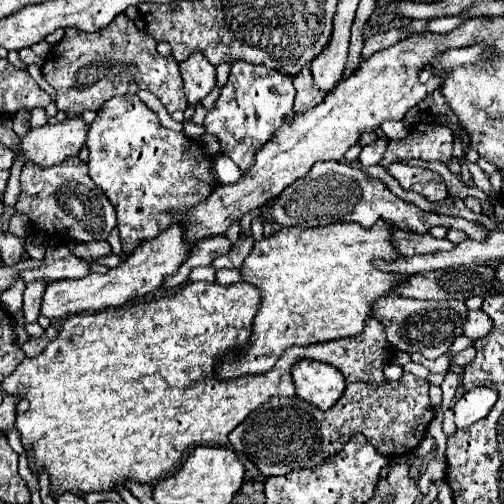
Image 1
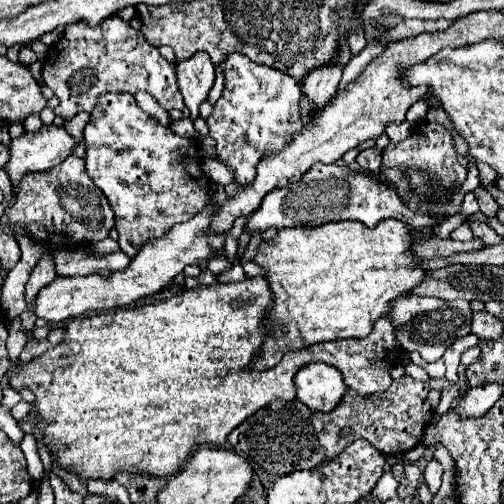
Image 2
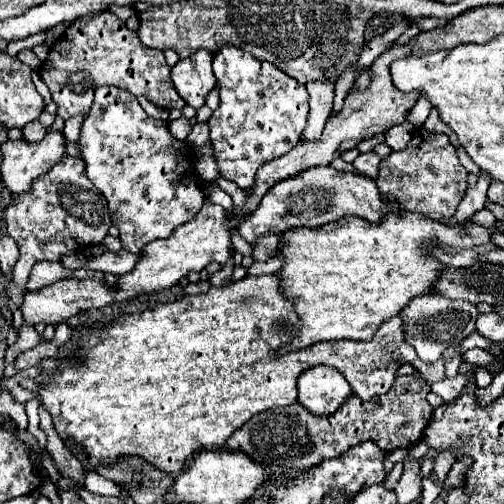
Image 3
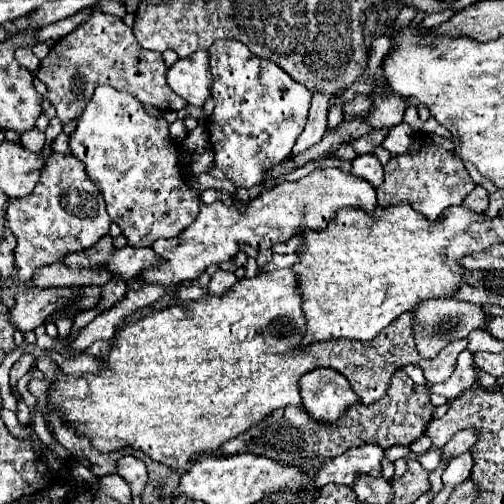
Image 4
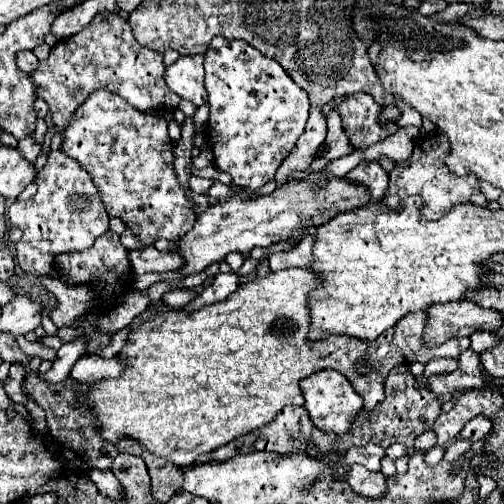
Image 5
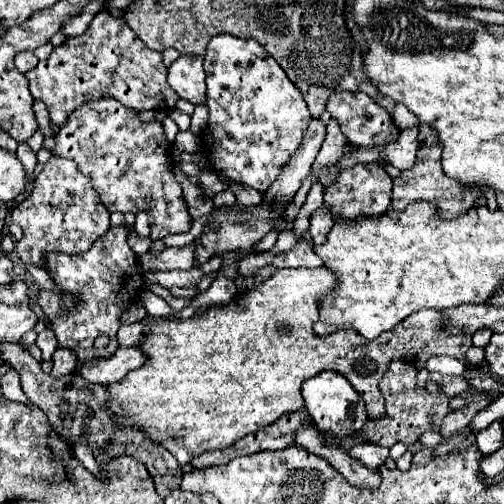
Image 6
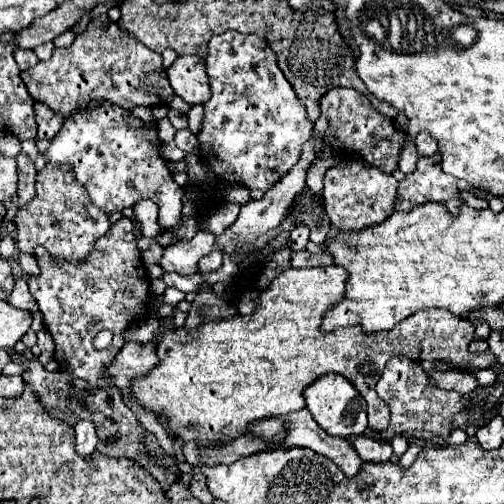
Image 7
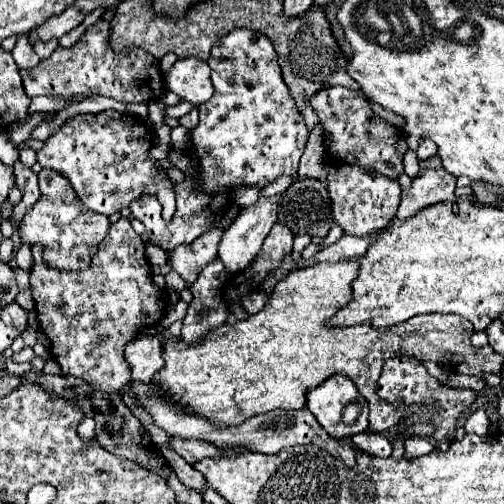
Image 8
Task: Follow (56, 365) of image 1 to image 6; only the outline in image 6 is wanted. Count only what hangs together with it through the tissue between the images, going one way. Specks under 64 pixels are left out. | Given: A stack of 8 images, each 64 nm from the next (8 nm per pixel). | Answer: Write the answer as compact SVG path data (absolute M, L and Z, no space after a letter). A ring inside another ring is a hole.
M286 268L276 270L262 284L246 290L234 302L226 306L208 308L200 318L176 320L162 318L150 326L138 344L146 356L146 364L132 370L116 384L108 384L106 408L118 426L132 426L148 434L148 438L166 448L182 466L206 450L222 450L254 432L276 422L286 412L296 412L304 404L300 400L300 386L304 380L316 376L322 370L336 370L346 376L348 382L366 402L370 418L384 414L384 398L380 392L380 380L392 360L422 360L430 356L452 356L466 362L464 354L472 346L470 334L446 334L442 328L442 316L438 310L420 310L402 320L396 328L382 332L376 340L368 340L354 330L338 330L328 336L316 336L312 324L318 320L316 300L328 294L336 284L336 276L320 268Z

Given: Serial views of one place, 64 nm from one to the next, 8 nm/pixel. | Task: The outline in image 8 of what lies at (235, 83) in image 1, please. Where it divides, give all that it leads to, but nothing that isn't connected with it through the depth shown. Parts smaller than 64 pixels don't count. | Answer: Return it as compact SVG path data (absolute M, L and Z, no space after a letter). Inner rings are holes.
M252 30L228 32L212 46L208 66L212 70L214 96L200 106L200 124L196 130L192 130L192 146L198 152L198 172L186 174L186 178L176 184L178 210L174 214L174 220L166 222L162 218L162 206L156 196L148 194L130 204L132 216L146 226L146 232L150 232L150 244L160 246L166 252L174 250L180 244L190 244L202 232L212 228L212 216L218 210L230 206L230 192L236 186L264 188L278 176L296 176L298 162L310 134L300 110L296 110L296 102L290 96L286 82L282 80L278 56L266 36Z

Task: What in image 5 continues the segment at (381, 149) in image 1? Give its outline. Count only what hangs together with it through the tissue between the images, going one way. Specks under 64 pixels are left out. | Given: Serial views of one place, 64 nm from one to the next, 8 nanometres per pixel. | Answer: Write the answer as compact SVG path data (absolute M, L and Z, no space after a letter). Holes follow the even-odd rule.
M364 160L360 162L354 170L350 170L346 174L346 178L350 182L356 182L356 184L362 184L370 190L370 196L372 196L372 202L380 202L388 190L388 174L386 170L374 162L374 160Z

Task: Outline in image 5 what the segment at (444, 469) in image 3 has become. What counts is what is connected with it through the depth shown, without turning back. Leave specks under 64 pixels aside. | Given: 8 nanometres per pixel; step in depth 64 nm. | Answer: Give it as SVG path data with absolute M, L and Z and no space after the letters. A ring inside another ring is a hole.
M476 416L474 420L470 420L458 434L460 440L470 440L476 442L480 438L484 438L490 432L490 420L486 416Z

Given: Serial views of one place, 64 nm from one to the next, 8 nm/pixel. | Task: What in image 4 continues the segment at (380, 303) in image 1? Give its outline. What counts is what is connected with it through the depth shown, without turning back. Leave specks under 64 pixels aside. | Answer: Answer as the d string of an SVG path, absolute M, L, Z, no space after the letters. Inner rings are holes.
M448 298L448 300L424 300L424 304L420 304L420 308L416 308L414 314L414 326L412 326L412 334L414 334L414 342L416 342L416 350L420 350L420 356L426 358L436 358L436 354L452 340L456 338L466 338L472 330L482 328L486 322L486 314L480 306L470 304L470 302L460 302L456 298Z

